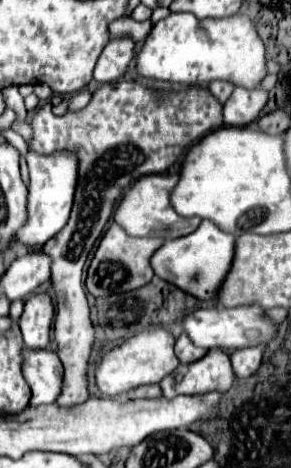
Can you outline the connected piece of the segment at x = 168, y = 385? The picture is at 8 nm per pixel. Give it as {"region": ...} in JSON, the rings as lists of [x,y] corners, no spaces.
{"region":[[[211,349],[195,363],[179,365],[159,385],[167,399],[177,395],[199,395],[209,391],[229,391],[235,383],[235,373],[229,355],[221,349]]]}

